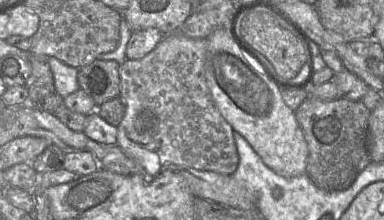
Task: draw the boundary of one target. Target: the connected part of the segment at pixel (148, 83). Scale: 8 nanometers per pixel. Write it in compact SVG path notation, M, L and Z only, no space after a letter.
M172 33L164 35L160 43L143 58L137 60L126 59L120 65L120 96L125 101L126 111L121 123L117 126L117 144L127 155L140 161L158 161L161 171L163 169L182 170L183 168L192 168L197 170L213 171L224 175L232 175L236 171L239 163L239 156L233 136L234 130L223 118L214 104L205 79L206 49L206 38L189 38L178 33Z

